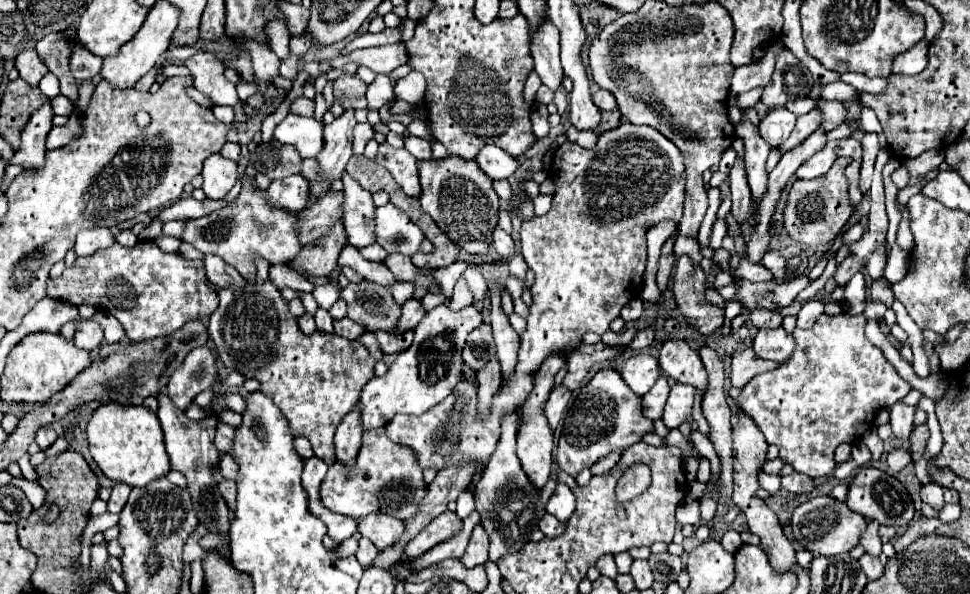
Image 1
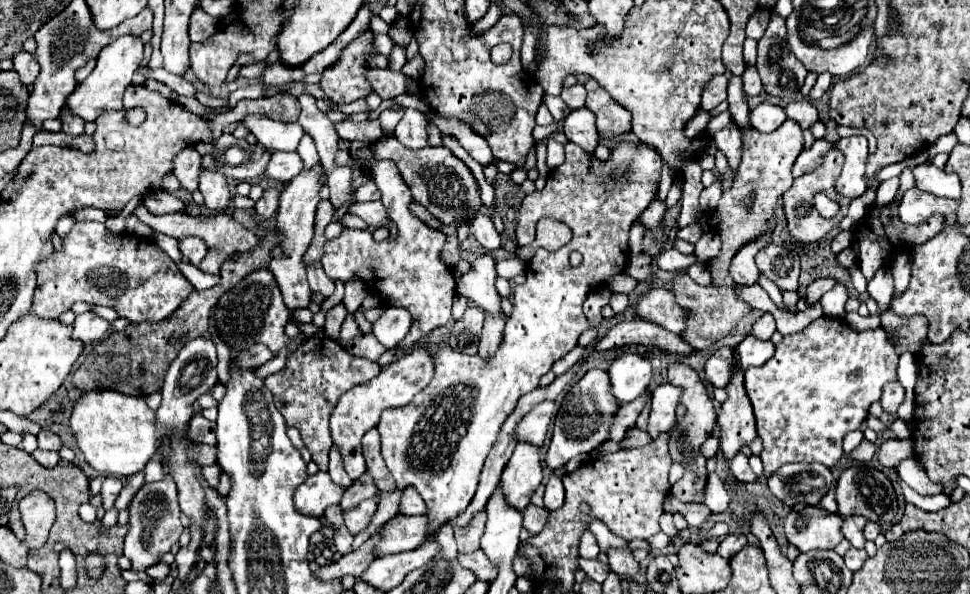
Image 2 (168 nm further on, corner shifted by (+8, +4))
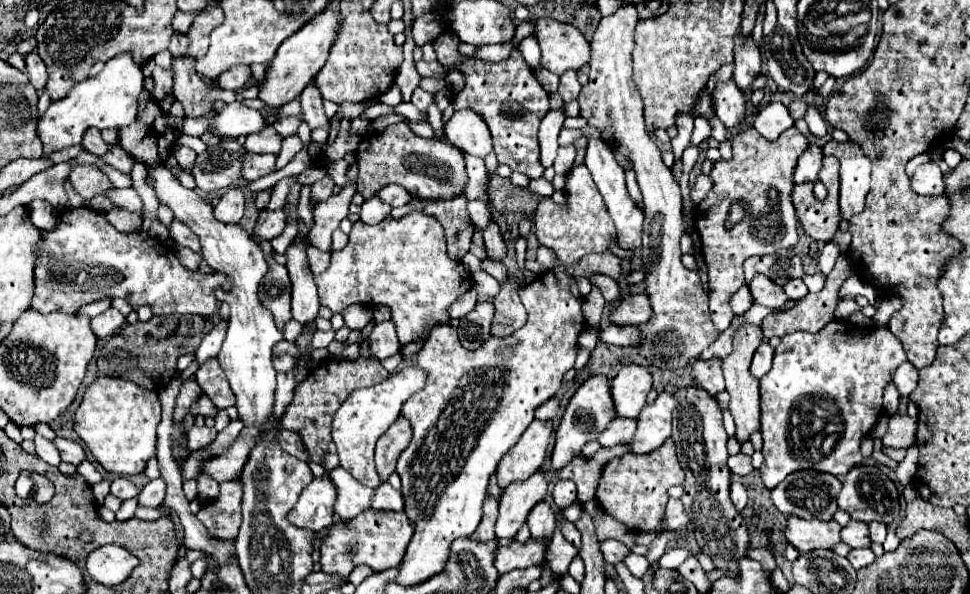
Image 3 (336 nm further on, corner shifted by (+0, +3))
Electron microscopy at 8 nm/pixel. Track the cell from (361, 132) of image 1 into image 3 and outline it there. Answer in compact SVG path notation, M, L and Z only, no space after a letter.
M324 175L320 181L312 183L312 197L314 197L314 199L318 199L318 201L328 199L328 197L332 195L334 185L336 185L336 183L334 183L332 175Z

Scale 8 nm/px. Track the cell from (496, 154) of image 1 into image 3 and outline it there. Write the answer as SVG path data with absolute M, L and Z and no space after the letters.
M470 109L454 111L450 121L444 125L444 133L454 147L458 147L468 155L484 159L494 149L488 125L482 121L478 113Z

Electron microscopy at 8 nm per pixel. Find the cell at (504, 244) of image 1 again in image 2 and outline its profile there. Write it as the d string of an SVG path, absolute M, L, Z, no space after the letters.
M482 212L474 214L474 218L472 218L472 234L482 244L484 250L494 252L500 248L500 234L496 232L490 216L486 216Z

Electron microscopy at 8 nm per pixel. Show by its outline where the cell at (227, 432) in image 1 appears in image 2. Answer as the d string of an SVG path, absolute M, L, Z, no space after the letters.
M194 414L188 426L188 438L192 442L204 442L204 444L214 444L216 442L216 434L214 434L214 426L216 422L206 420L202 414Z

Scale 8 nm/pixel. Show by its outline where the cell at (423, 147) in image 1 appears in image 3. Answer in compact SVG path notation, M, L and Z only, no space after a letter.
M416 89L416 91L412 93L412 105L414 105L416 109L420 109L422 113L432 105L432 101L434 101L434 97L432 97L430 93L422 91L422 89Z

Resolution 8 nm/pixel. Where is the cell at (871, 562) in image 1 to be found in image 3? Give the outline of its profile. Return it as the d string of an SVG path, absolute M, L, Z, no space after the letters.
M852 549L848 553L848 561L852 563L854 569L862 569L862 567L868 567L872 561L874 561L874 553L872 549Z

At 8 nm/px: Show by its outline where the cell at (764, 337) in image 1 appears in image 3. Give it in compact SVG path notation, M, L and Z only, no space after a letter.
M762 343L756 353L754 353L754 359L752 359L752 375L756 379L764 377L770 367L772 367L772 357L774 357L774 347L770 343Z

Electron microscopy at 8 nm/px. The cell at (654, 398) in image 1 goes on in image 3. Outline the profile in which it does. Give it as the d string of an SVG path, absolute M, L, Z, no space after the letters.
M614 419L608 429L598 437L598 443L602 447L614 447L620 443L630 443L634 439L634 431L636 431L636 419Z

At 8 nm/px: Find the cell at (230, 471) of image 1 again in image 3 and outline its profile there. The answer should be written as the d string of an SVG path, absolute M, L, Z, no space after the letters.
M200 475L198 477L198 491L200 491L200 495L202 495L202 499L206 497L206 499L210 499L210 501L214 501L216 497L218 497L218 491L220 491L220 485L210 477L210 475Z

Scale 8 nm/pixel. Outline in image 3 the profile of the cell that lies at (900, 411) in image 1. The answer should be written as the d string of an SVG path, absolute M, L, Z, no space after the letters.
M904 361L898 371L894 373L894 385L900 393L900 397L910 397L910 393L916 389L916 383L918 383L918 371L908 363Z

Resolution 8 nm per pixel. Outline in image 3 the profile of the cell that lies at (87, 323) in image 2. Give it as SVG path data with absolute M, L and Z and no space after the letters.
M108 309L102 315L94 317L92 323L90 323L90 327L92 327L92 331L94 331L94 335L98 339L106 339L106 337L116 335L120 331L122 323L124 323L124 315L118 313L116 309Z

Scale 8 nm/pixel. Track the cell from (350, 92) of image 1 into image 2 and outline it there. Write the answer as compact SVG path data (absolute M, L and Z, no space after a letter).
M366 30L346 48L342 48L338 60L322 72L320 88L334 104L350 104L358 98L366 98L372 92L372 84L366 80L368 58L378 54L374 48L374 34Z

